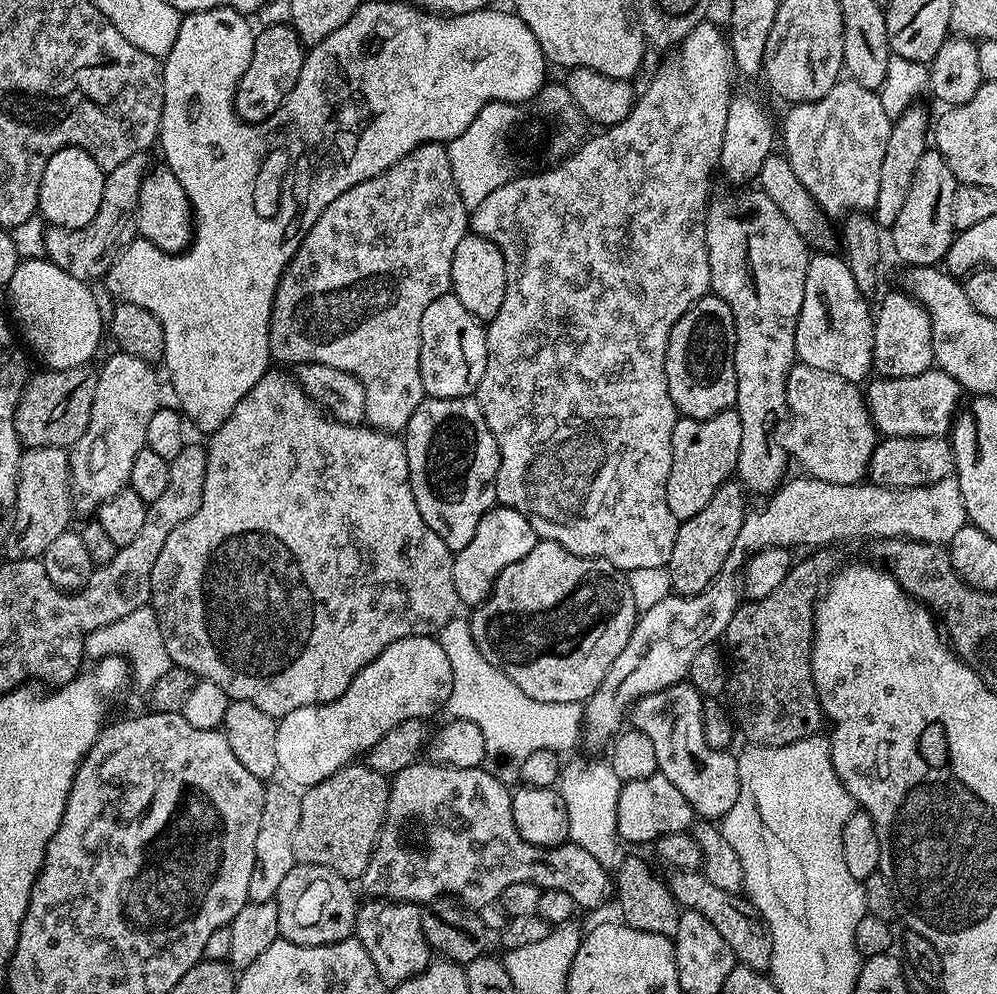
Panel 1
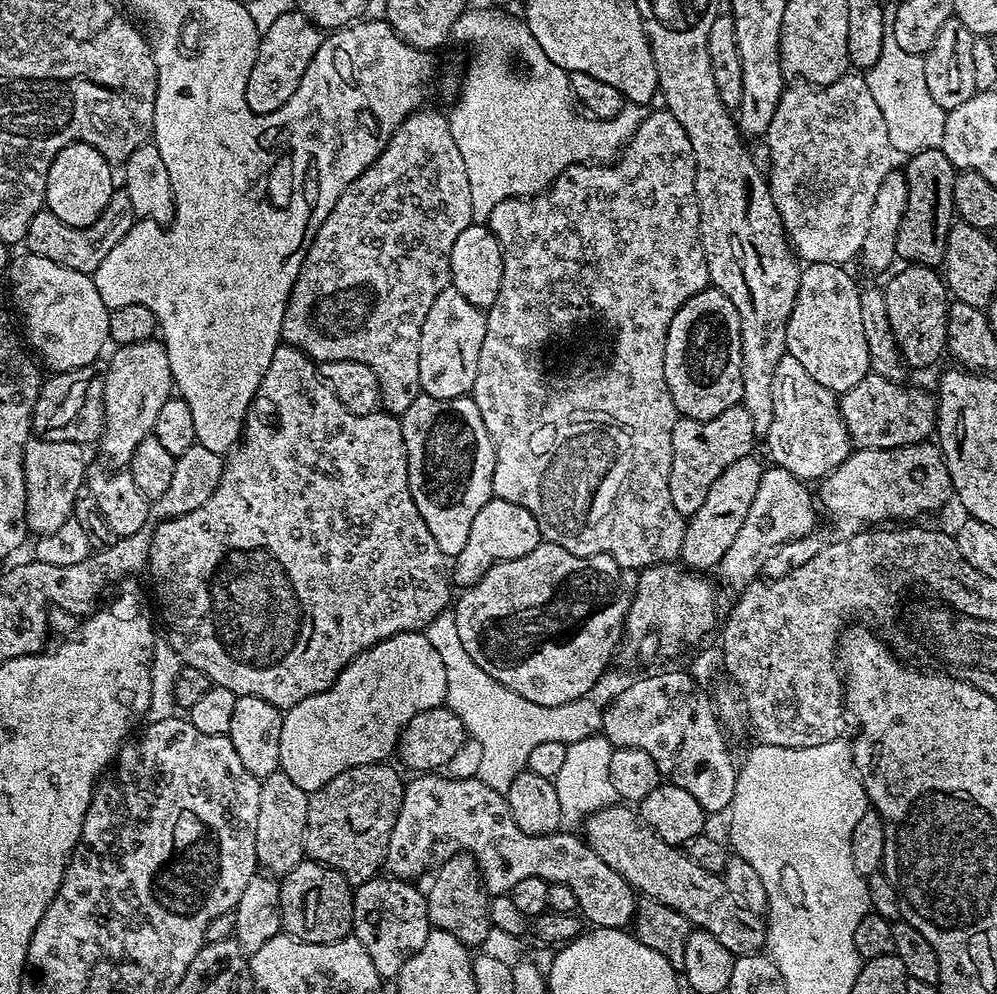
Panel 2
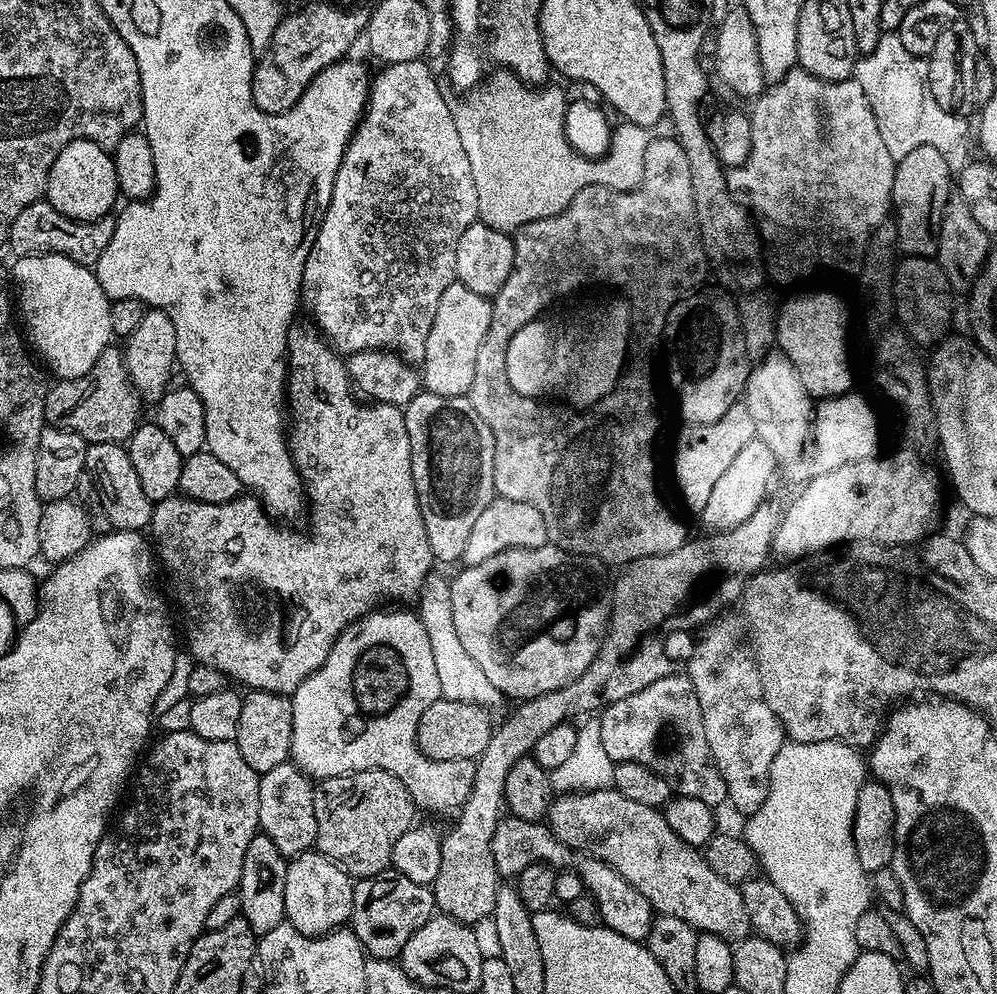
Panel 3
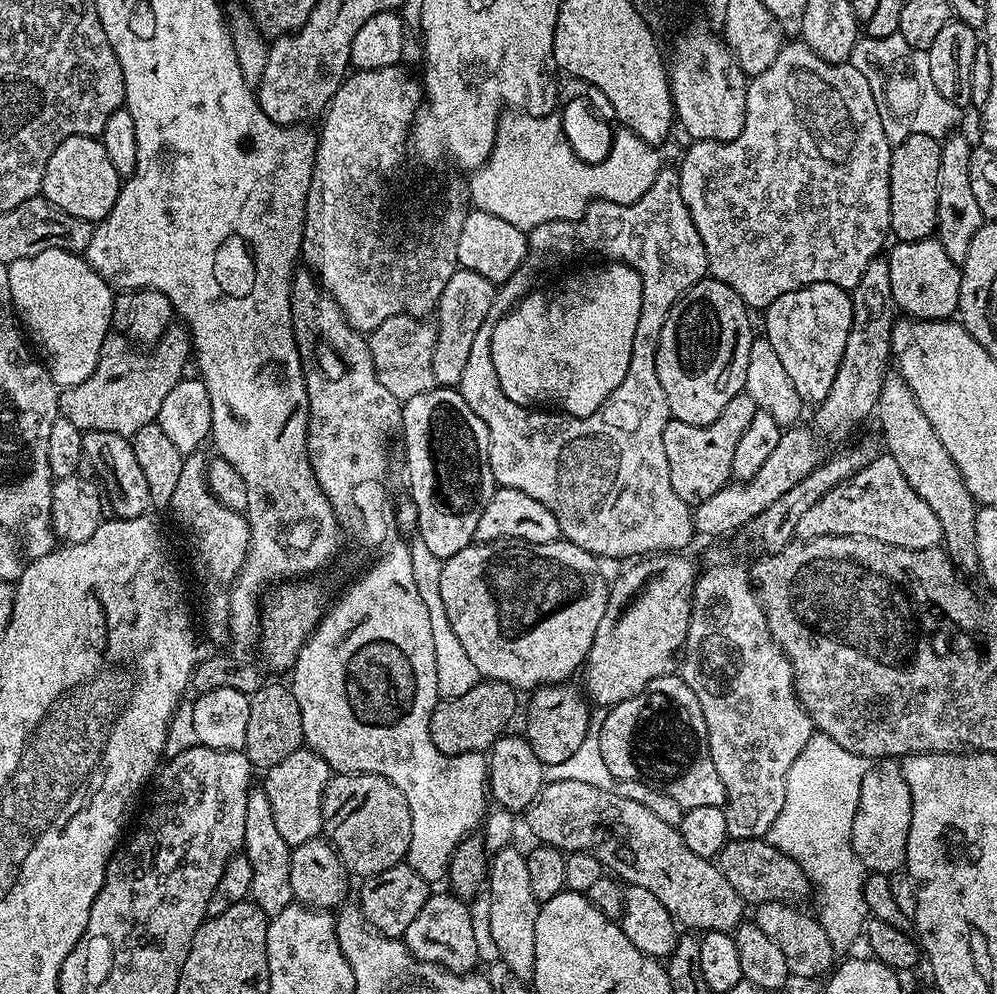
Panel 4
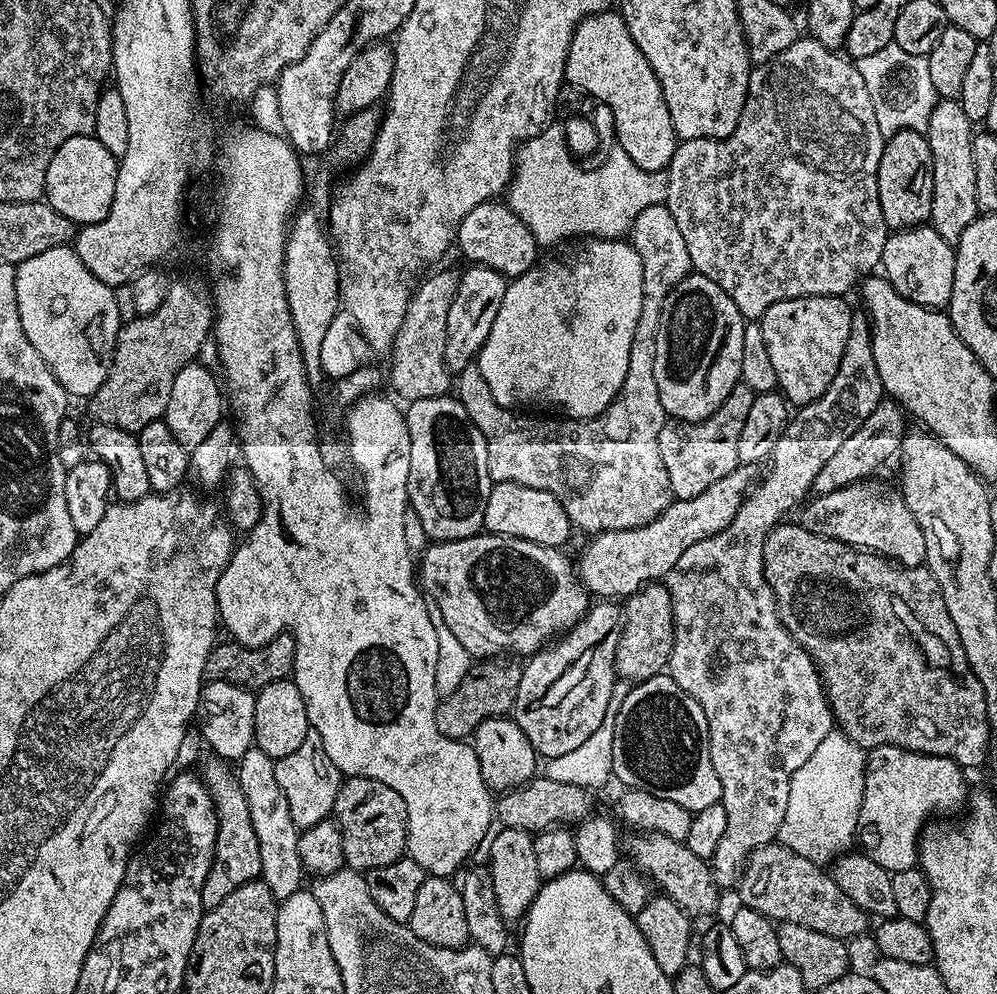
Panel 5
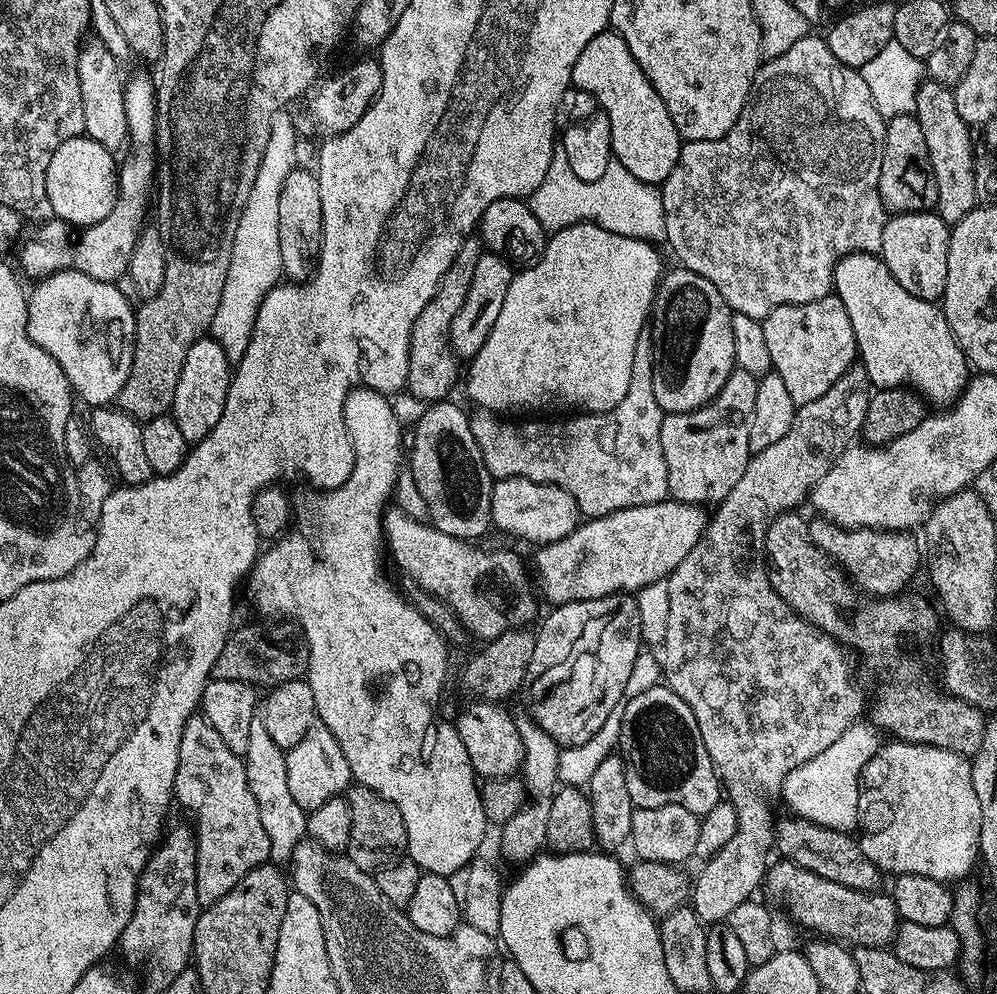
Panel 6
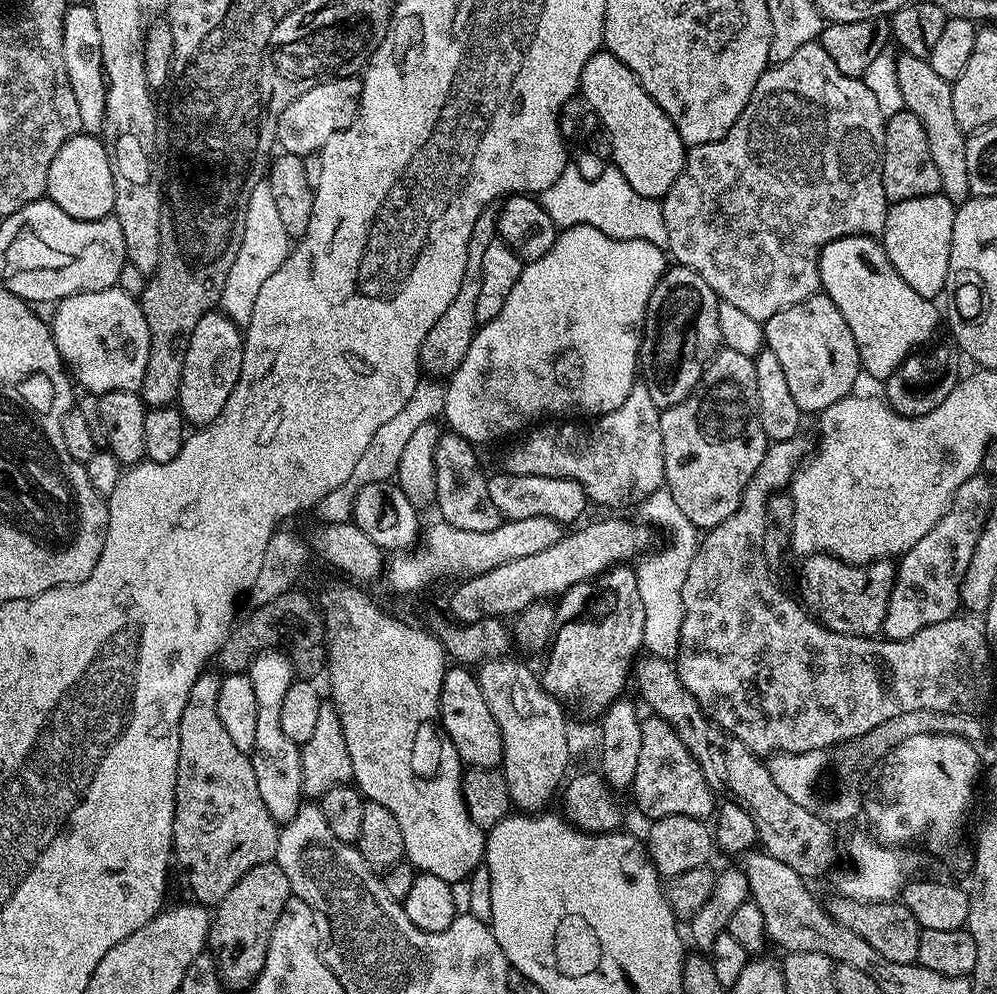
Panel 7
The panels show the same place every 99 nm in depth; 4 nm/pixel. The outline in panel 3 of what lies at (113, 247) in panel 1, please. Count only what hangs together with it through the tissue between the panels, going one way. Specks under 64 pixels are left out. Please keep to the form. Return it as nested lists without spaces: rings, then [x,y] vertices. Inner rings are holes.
[[[41,198],[34,201],[14,222],[8,231],[6,247],[12,251],[13,257],[18,256],[44,256],[53,252],[59,256],[70,258],[79,264],[95,266],[98,258],[102,258],[102,250],[106,250],[107,243],[114,236],[116,225],[115,215],[109,214],[97,220],[71,220],[60,212],[55,212],[47,199]]]

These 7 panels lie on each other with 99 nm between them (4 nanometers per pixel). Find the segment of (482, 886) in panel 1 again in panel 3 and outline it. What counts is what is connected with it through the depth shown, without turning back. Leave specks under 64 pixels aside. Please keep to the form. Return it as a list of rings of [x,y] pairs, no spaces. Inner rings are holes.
[[[511,814],[505,815],[494,830],[492,849],[496,869],[502,878],[515,878],[531,864],[549,864],[557,870],[576,872],[578,878],[582,878],[585,893],[592,896],[594,902],[598,902],[603,927],[622,934],[622,938],[647,941],[654,919],[651,902],[642,898],[642,894],[638,894],[638,890],[634,890],[634,886],[630,886],[630,882],[626,882],[626,878],[618,874],[618,870],[606,866],[606,862],[593,856],[585,856],[584,853],[576,852],[570,846],[563,844],[552,833],[547,823],[520,820]]]

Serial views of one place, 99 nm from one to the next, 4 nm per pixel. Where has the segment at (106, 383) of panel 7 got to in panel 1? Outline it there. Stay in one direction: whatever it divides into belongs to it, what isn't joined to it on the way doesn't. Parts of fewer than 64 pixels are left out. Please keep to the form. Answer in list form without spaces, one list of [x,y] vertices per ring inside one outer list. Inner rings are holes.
[[[46,258],[21,259],[18,270],[14,270],[14,278],[10,278],[6,286],[6,292],[12,303],[10,316],[22,340],[24,335],[23,343],[36,351],[45,369],[61,372],[82,368],[89,363],[88,359],[100,346],[106,318],[92,288],[85,281],[66,274],[66,270],[58,270],[58,266]]]

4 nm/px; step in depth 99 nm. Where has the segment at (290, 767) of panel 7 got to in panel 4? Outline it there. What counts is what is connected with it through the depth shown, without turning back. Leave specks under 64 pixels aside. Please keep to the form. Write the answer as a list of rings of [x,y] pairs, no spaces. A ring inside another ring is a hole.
[[[260,786],[253,787],[246,798],[246,834],[242,852],[250,862],[250,870],[254,870],[254,878],[250,878],[250,899],[269,918],[293,904],[294,897],[290,886],[292,849],[286,842],[282,842],[274,822],[274,813],[270,811],[270,798],[266,798],[264,789]]]

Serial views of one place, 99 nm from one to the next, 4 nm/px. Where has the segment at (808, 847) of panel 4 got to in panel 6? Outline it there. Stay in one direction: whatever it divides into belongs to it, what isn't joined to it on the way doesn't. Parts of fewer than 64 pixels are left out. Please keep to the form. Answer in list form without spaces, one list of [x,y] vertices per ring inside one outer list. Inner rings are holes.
[[[857,722],[849,726],[838,742],[833,742],[828,749],[822,750],[822,754],[817,754],[815,758],[810,758],[810,762],[786,774],[782,800],[788,803],[787,811],[818,826],[851,833],[860,823],[860,775],[866,762],[874,758],[881,743],[882,736],[875,724]]]

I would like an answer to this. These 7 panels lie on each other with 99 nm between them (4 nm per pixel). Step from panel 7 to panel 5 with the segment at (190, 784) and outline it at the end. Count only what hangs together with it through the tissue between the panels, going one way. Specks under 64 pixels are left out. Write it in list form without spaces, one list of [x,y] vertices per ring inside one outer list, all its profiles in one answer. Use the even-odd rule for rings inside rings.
[[[209,755],[207,759],[208,761],[201,768],[198,768],[198,775],[208,785],[212,799],[216,801],[220,825],[218,826],[218,838],[214,842],[214,858],[210,866],[210,874],[206,874],[206,882],[202,882],[202,906],[206,910],[218,906],[218,902],[223,902],[227,896],[234,894],[234,890],[238,890],[238,886],[257,879],[262,866],[262,854],[258,854],[258,838],[254,838],[254,826],[250,822],[250,810],[246,806],[246,794],[242,794],[242,790],[238,786],[238,778],[233,765],[229,761],[214,755]]]

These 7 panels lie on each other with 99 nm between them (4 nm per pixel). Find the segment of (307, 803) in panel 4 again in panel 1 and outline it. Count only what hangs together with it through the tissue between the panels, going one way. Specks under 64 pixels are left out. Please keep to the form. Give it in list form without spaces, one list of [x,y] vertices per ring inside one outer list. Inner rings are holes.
[[[272,782],[264,789],[262,823],[258,826],[258,838],[254,842],[254,871],[250,873],[248,899],[251,903],[276,899],[278,886],[286,879],[286,874],[296,867],[294,858],[294,830],[298,830],[300,796],[287,783]]]

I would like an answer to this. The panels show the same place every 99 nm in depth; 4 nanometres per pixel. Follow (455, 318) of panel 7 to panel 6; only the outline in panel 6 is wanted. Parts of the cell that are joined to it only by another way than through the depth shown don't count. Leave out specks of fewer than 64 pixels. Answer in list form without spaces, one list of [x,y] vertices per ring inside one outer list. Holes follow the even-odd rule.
[[[479,235],[468,236],[462,242],[462,250],[458,250],[458,258],[450,266],[440,283],[440,289],[434,298],[418,314],[418,322],[412,324],[410,334],[410,354],[408,355],[408,383],[407,391],[425,402],[444,402],[449,399],[452,387],[456,384],[456,375],[461,375],[462,368],[458,363],[456,351],[452,349],[450,328],[458,310],[462,310],[462,302],[466,302],[466,294],[470,291],[470,284],[474,279],[474,270],[478,266],[478,258],[482,258],[485,251],[484,241]]]

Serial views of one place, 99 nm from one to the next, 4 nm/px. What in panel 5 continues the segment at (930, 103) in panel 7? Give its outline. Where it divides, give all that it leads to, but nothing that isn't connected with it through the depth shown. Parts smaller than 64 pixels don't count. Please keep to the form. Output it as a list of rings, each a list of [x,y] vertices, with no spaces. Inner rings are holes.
[[[937,99],[934,110],[930,114],[930,122],[926,129],[930,154],[934,158],[934,202],[930,202],[932,219],[930,227],[946,242],[956,245],[962,238],[966,226],[974,222],[978,215],[976,206],[976,175],[974,174],[974,121],[966,118],[959,99]]]

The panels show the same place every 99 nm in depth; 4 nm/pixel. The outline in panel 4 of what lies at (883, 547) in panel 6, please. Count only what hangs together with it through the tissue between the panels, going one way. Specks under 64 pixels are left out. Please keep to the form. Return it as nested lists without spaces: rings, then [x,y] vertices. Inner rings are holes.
[[[882,454],[870,462],[870,466],[858,470],[858,474],[818,498],[818,502],[802,514],[796,536],[801,540],[819,536],[865,536],[906,550],[935,548],[944,538],[934,510],[914,494],[914,486],[906,482],[906,474],[902,474],[898,462],[887,454]]]

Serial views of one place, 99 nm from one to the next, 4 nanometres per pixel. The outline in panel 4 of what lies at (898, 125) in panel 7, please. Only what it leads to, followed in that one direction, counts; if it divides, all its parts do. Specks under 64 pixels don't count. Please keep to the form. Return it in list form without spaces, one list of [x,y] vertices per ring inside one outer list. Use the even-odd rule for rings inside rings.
[[[910,134],[903,142],[895,145],[890,158],[890,229],[897,241],[926,240],[935,233],[938,218],[938,162],[941,141],[930,134]]]

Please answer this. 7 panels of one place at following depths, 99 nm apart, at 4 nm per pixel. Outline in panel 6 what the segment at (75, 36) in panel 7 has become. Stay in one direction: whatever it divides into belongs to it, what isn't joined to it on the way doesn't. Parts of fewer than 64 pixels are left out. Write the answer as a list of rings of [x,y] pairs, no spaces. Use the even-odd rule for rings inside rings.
[[[88,38],[80,45],[78,54],[78,86],[82,90],[82,118],[84,135],[98,146],[106,146],[110,153],[119,153],[120,147],[128,144],[128,123],[126,122],[125,73],[120,73],[122,64],[106,50],[97,38]]]

